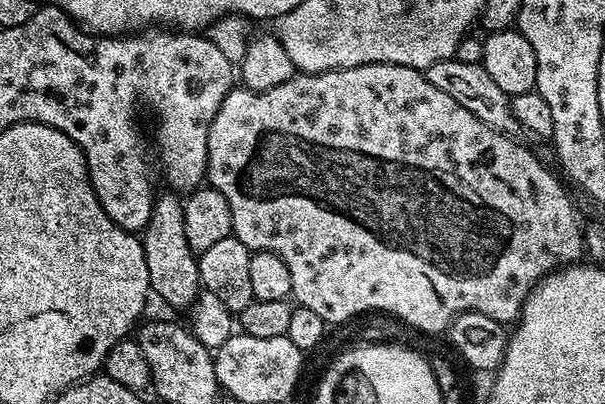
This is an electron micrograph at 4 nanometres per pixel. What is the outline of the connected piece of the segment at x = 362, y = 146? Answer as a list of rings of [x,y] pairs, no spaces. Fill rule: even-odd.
[[[369,63],[361,67],[345,67],[344,69],[334,69],[324,73],[296,72],[295,76],[288,79],[285,83],[277,83],[277,87],[269,87],[260,93],[246,87],[232,87],[227,92],[221,107],[217,111],[217,115],[213,119],[213,123],[209,127],[206,180],[209,182],[210,188],[221,191],[221,195],[225,195],[225,203],[229,203],[233,236],[241,239],[241,243],[245,243],[245,247],[249,250],[257,253],[269,251],[273,255],[285,259],[285,267],[289,267],[291,297],[294,304],[309,307],[309,311],[314,311],[316,315],[321,315],[321,319],[326,321],[328,326],[335,327],[335,325],[341,324],[342,321],[347,321],[350,317],[357,316],[358,313],[371,313],[374,309],[380,309],[383,312],[380,314],[390,315],[392,318],[398,319],[402,324],[410,325],[412,330],[419,332],[420,329],[423,333],[439,333],[442,329],[444,332],[450,326],[451,320],[459,313],[484,313],[489,315],[489,319],[500,323],[508,323],[507,321],[515,323],[518,322],[519,313],[523,309],[523,300],[531,294],[532,287],[543,277],[547,276],[548,273],[554,273],[555,270],[562,269],[564,265],[578,262],[582,258],[579,256],[584,256],[585,253],[585,229],[582,224],[579,226],[579,217],[575,214],[575,205],[571,202],[570,195],[567,194],[568,186],[560,180],[554,168],[552,168],[553,170],[546,169],[539,162],[539,157],[533,150],[526,149],[523,145],[518,145],[514,141],[515,139],[514,136],[502,133],[496,129],[490,129],[485,123],[481,123],[481,119],[477,119],[477,115],[473,115],[473,111],[465,111],[465,107],[461,107],[461,103],[457,103],[457,99],[453,99],[453,95],[439,90],[438,87],[433,87],[433,83],[429,83],[426,72],[413,67],[394,65],[393,63]]]

